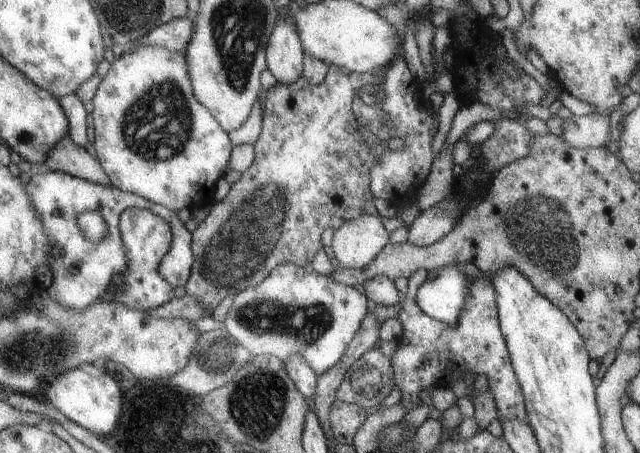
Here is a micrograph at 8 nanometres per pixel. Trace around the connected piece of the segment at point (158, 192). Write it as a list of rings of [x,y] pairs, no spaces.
[[[138,44],[129,52],[117,54],[92,103],[94,149],[112,186],[176,213],[186,207],[194,211],[194,207],[202,206],[204,201],[208,201],[209,205],[212,203],[210,199],[230,159],[232,143],[228,139],[228,131],[196,99],[186,55],[152,44]]]

